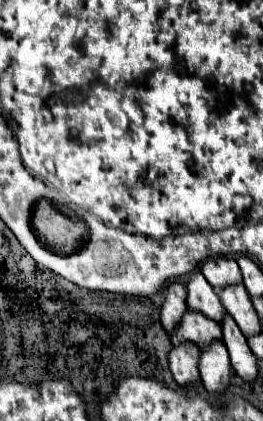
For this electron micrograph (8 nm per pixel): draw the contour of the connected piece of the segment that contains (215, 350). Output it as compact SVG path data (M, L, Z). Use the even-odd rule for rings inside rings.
M215 341L209 349L201 351L199 371L207 393L211 395L225 393L231 379L231 365L229 365L229 353L221 341Z

